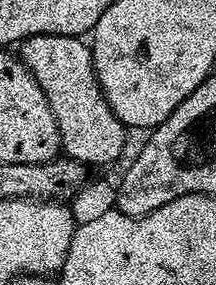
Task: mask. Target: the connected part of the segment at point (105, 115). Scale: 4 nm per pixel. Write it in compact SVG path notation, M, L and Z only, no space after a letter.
M30 35L18 44L17 54L53 109L62 154L84 165L113 162L122 153L129 131L109 109L99 88L90 46L77 35Z

